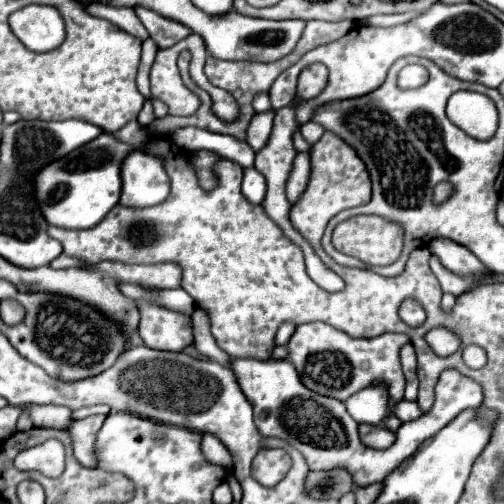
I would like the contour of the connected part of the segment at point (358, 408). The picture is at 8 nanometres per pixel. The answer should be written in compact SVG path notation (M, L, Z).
M374 384L370 388L364 388L346 400L348 414L358 424L360 422L382 424L388 416L388 406L390 398L388 398L388 388L384 384Z

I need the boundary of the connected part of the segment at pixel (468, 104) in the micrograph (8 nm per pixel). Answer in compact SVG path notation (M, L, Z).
M456 92L450 96L446 106L448 120L464 130L468 136L476 140L492 138L498 128L498 111L488 100L478 92Z

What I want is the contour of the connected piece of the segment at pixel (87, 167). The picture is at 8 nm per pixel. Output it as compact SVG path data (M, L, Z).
M104 132L68 156L40 168L36 176L32 176L32 186L44 220L50 226L68 230L96 226L120 198L120 164L128 152L132 152L132 146Z

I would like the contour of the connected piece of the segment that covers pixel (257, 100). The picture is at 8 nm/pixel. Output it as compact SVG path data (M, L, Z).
M268 93L256 94L253 98L252 106L254 110L258 113L271 110L272 106L271 106L269 94Z

